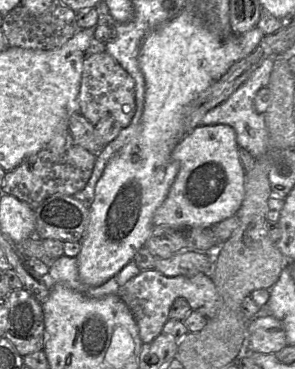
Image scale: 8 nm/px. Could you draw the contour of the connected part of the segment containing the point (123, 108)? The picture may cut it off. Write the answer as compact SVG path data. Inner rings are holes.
M105 51L86 54L78 94L78 113L96 125L103 117L112 116L127 128L136 112L135 81L131 75Z

